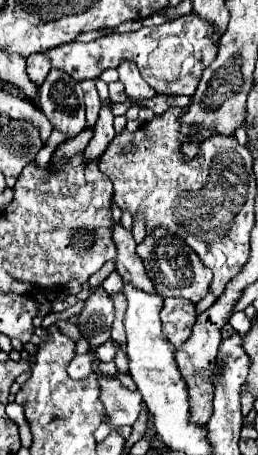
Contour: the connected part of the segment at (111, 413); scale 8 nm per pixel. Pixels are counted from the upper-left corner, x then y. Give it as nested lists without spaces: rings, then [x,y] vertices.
[[[116,377],[116,391],[100,391],[100,401],[114,427],[134,425],[140,415],[140,393],[128,391]]]

